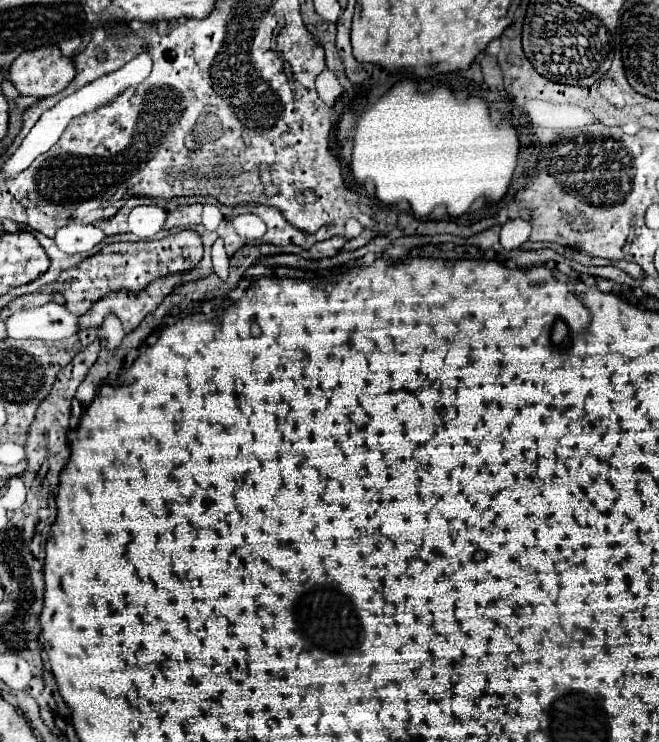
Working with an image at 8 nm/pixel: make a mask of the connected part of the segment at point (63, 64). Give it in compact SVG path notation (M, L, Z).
M57 46L27 50L9 68L9 80L21 96L47 98L59 94L75 78L75 68Z

